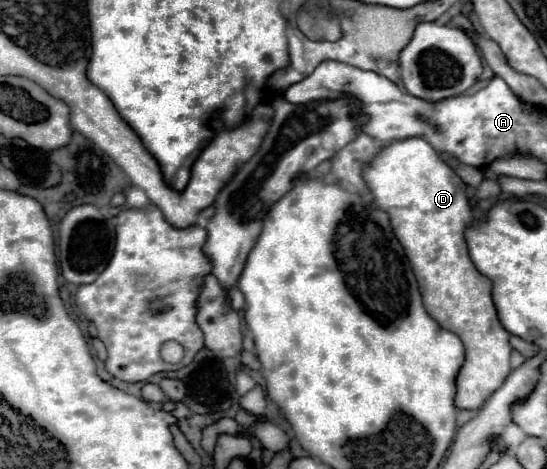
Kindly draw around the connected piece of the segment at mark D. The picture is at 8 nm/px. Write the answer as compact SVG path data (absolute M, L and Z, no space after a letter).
M410 137L402 141L392 141L388 147L384 147L380 153L374 155L374 159L364 167L362 171L364 181L368 189L374 195L374 203L388 213L392 231L400 245L406 251L406 257L412 265L412 271L416 275L426 311L432 319L438 321L440 327L456 333L466 349L466 361L456 377L456 407L460 409L480 409L484 401L502 385L506 375L510 373L510 353L512 347L508 343L508 331L502 329L496 307L492 303L490 291L492 283L488 277L484 277L472 263L468 255L468 245L464 239L464 231L468 223L474 223L470 203L466 197L466 183L456 175L456 171L440 159L436 149L428 145L422 137Z

